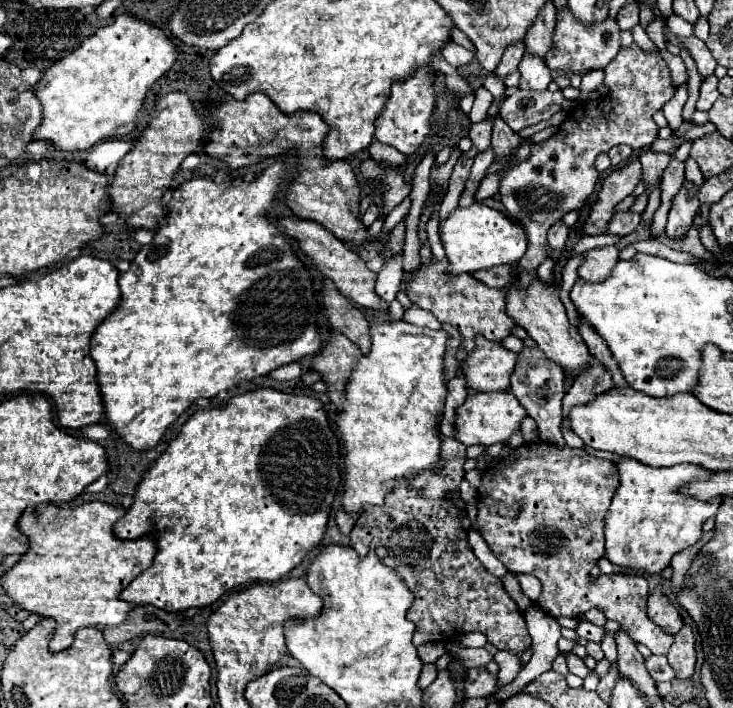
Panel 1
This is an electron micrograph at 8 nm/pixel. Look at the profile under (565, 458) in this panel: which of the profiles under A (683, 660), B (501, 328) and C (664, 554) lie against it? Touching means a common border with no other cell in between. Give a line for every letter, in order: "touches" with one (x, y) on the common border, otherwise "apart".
A: touches (670, 646)
B: apart
C: touches (606, 512)

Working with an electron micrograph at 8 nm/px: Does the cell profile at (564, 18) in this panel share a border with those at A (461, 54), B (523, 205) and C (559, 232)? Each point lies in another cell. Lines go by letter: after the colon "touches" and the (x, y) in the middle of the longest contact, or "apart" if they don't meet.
A: apart
B: touches (612, 58)
C: apart

